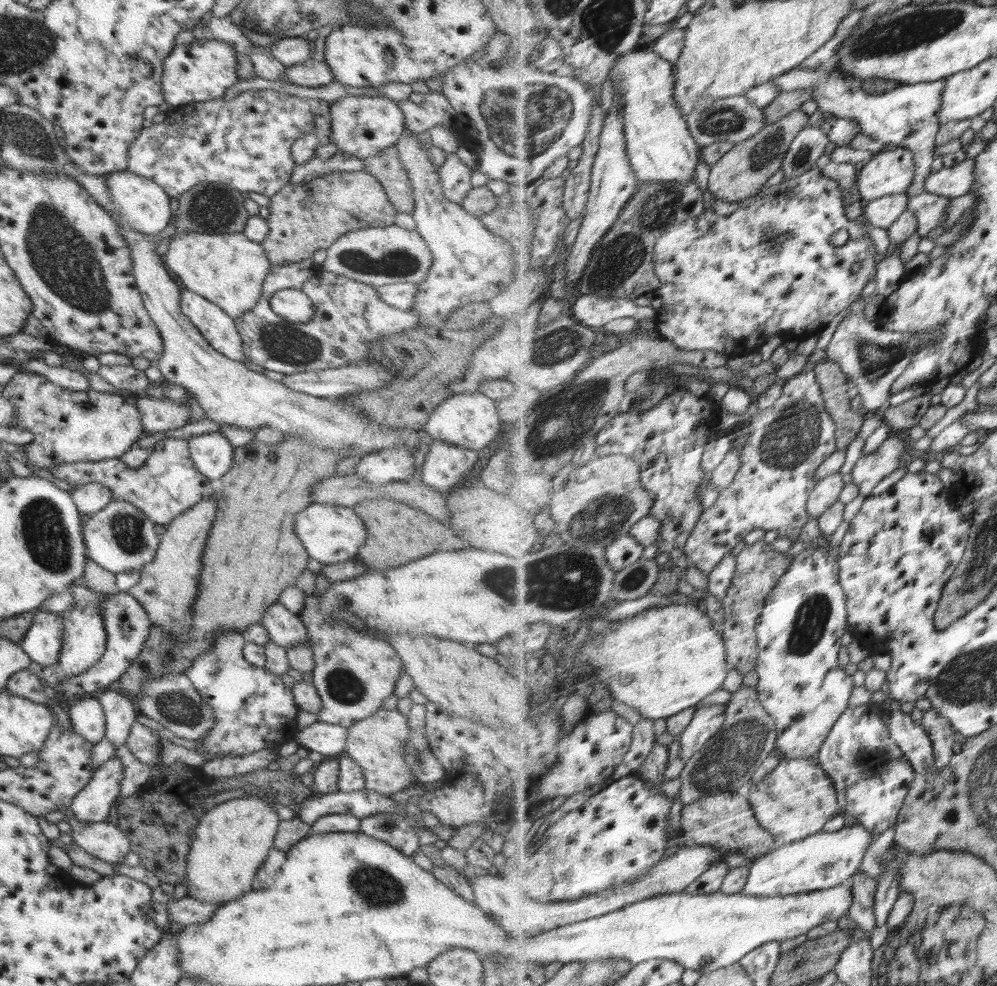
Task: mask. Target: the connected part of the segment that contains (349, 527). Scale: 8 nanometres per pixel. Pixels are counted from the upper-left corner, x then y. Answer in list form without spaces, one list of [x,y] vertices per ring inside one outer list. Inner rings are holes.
[[[309,504],[306,510],[294,515],[295,531],[310,558],[322,565],[357,559],[360,547],[365,543],[367,532],[363,520],[352,507],[334,504]]]

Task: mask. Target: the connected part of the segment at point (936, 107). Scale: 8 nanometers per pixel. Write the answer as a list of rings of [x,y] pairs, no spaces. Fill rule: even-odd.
[[[827,65],[817,69],[798,67],[772,81],[781,86],[784,93],[810,88],[813,100],[818,102],[821,112],[855,119],[861,124],[862,134],[882,142],[886,148],[905,147],[912,150],[918,164],[917,182],[908,193],[920,196],[927,192],[926,183],[934,174],[932,164],[937,157],[937,138],[942,129],[940,111],[944,105],[944,93],[949,78],[941,78],[934,82],[902,84],[884,94],[868,94],[862,87],[853,89],[851,80],[842,75],[835,75],[831,71],[831,66]]]

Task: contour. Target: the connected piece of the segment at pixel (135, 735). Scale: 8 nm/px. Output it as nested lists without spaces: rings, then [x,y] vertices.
[[[136,720],[132,725],[125,745],[130,752],[144,764],[154,767],[161,758],[160,740],[158,736],[148,728],[142,726]]]

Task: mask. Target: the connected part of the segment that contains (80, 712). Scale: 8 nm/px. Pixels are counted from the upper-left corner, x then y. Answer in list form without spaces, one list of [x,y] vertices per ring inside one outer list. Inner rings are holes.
[[[78,698],[68,710],[70,723],[84,740],[94,746],[105,736],[106,720],[98,699]]]

